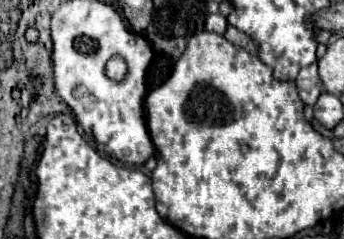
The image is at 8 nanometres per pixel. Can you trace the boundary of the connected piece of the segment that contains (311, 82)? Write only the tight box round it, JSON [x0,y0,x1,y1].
[296,63,322,105]

